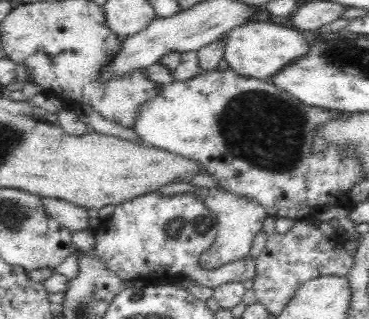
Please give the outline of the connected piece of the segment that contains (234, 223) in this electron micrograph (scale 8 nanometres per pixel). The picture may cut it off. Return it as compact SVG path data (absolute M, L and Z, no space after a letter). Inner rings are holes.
M201 187L196 190L194 195L209 207L209 210L216 216L218 221L216 238L199 259L201 268L213 270L248 256L255 236L262 230L263 224L268 217L267 211L255 199L233 194L220 187Z

